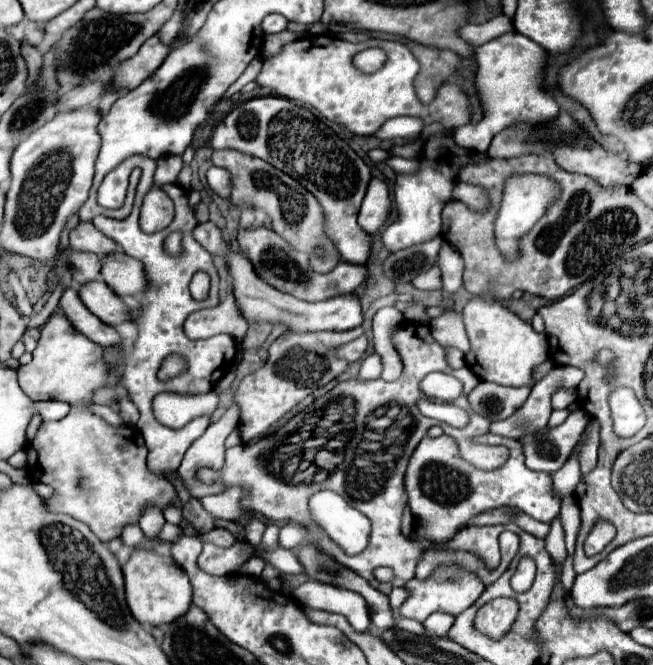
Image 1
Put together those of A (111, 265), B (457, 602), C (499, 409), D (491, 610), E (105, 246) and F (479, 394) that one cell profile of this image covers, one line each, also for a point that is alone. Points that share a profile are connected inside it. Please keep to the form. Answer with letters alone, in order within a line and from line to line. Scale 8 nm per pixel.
A
B
C F
D
E

